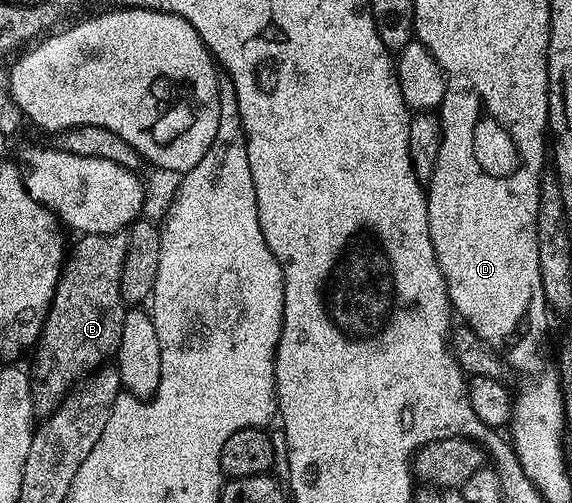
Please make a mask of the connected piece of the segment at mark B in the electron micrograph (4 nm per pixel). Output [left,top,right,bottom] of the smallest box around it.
[30,233,128,416]

